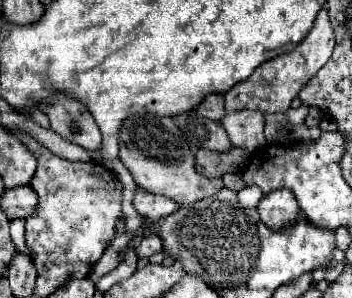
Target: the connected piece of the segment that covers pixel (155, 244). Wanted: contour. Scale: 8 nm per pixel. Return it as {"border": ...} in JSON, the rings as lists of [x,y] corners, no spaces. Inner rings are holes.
{"border":[[[149,235],[149,237],[143,237],[143,241],[135,251],[137,251],[137,257],[151,257],[155,251],[161,251],[161,249],[163,249],[161,239],[157,235]]]}

